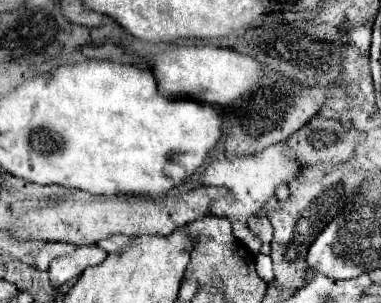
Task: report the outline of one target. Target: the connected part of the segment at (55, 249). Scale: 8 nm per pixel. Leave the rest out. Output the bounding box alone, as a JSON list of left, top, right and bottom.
[34,244,74,270]

